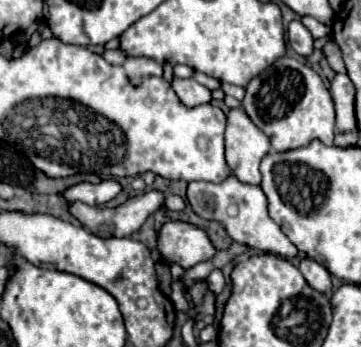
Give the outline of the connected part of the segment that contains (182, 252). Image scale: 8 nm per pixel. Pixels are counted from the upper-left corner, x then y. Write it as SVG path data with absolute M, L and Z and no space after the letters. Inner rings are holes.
M170 220L158 230L156 250L168 264L178 264L184 270L216 256L206 230L182 220ZM174 234L176 238L170 238Z

